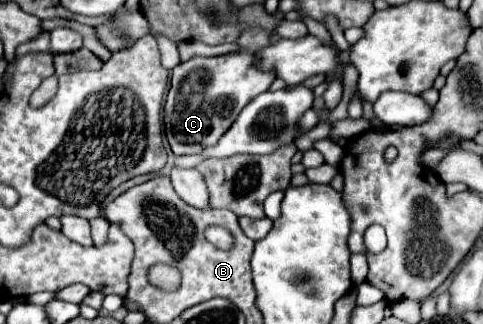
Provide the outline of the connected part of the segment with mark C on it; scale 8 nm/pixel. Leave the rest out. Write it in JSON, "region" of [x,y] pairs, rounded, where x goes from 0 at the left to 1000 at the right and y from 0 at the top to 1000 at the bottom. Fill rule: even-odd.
{"region":[[[509,157],[455,176],[398,176],[364,201],[340,324],[340,392],[360,478],[414,472],[443,448],[476,398],[497,343],[526,299],[559,275],[567,244],[571,225],[538,213],[530,176]]]}

